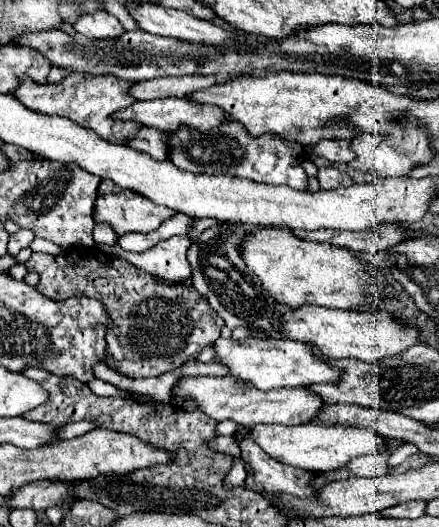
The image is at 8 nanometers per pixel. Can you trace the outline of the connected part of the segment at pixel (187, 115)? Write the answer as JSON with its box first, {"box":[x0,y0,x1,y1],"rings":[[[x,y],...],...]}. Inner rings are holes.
{"box":[114,98,228,130],"rings":[[[188,98],[134,102],[132,106],[116,112],[114,116],[120,120],[138,122],[140,126],[154,130],[176,130],[180,124],[186,124],[196,130],[210,130],[228,120],[228,116],[224,116],[220,108],[192,104]]]}

